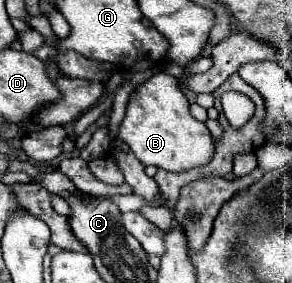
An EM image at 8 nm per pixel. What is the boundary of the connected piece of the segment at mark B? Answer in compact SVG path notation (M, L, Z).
M154 74L146 86L138 86L138 92L130 96L126 118L120 124L118 138L124 140L136 158L146 166L164 168L168 172L186 172L198 166L206 166L214 154L214 142L204 122L198 122L190 110L188 100L180 90L180 84L170 74Z

